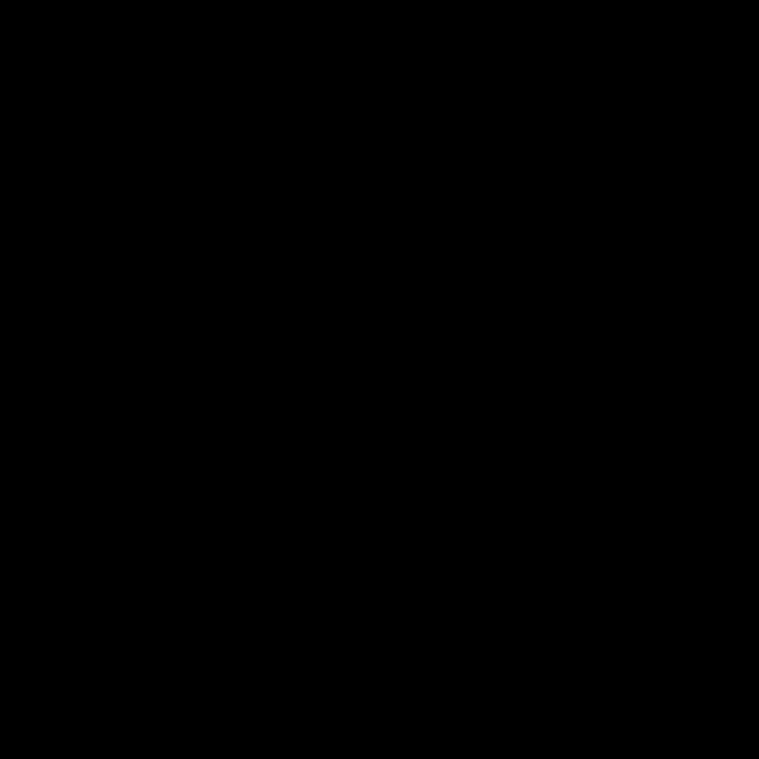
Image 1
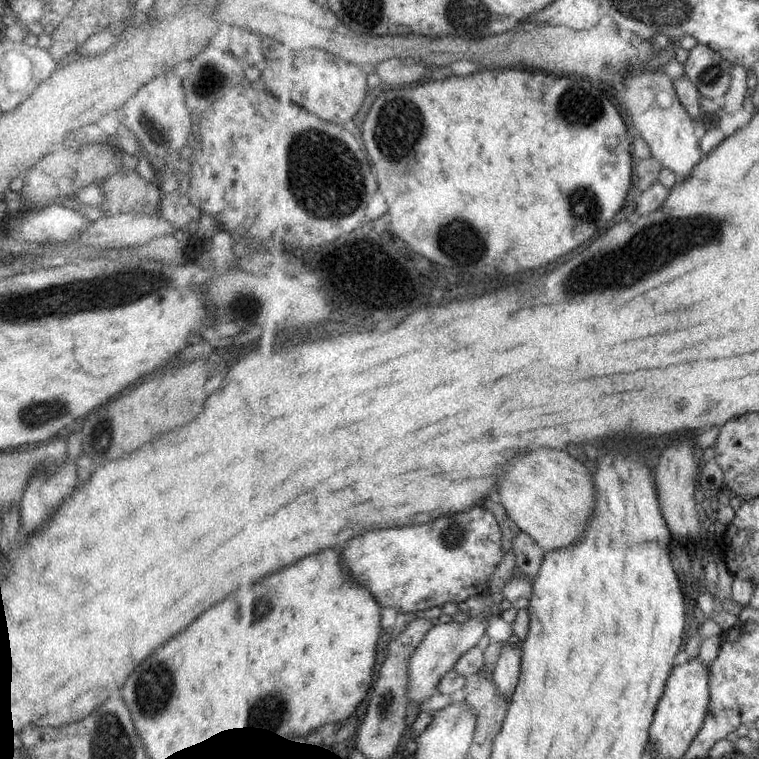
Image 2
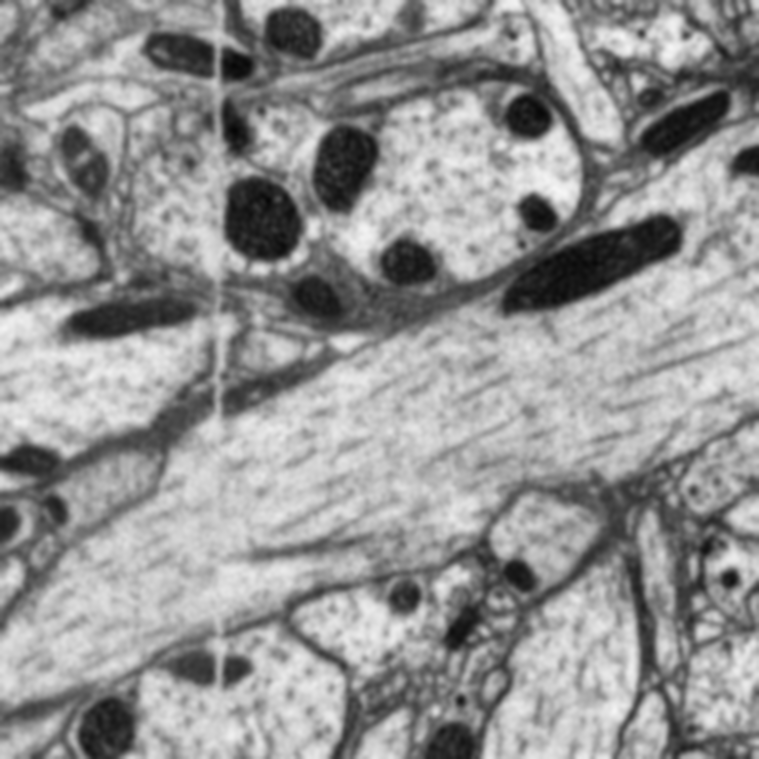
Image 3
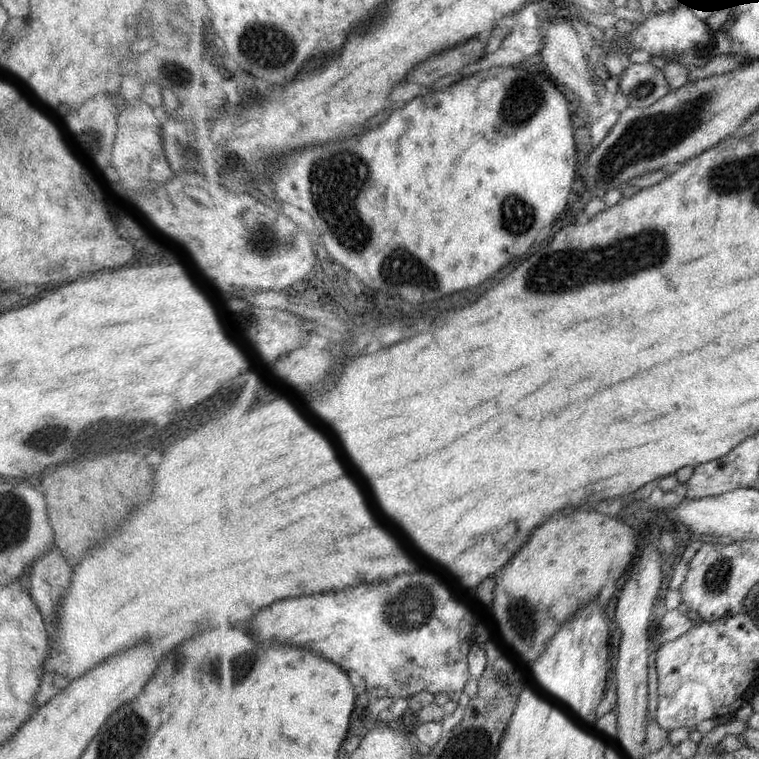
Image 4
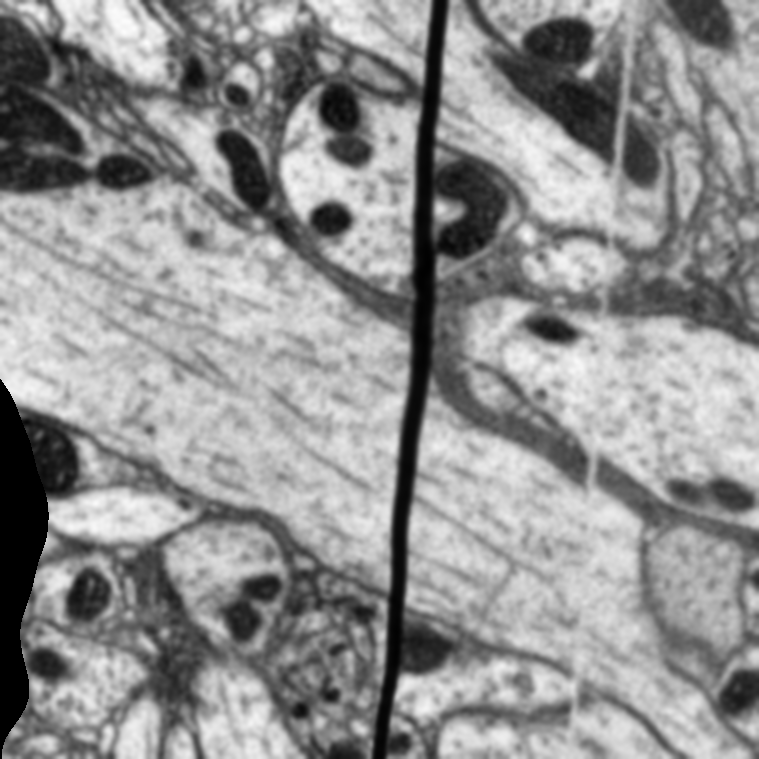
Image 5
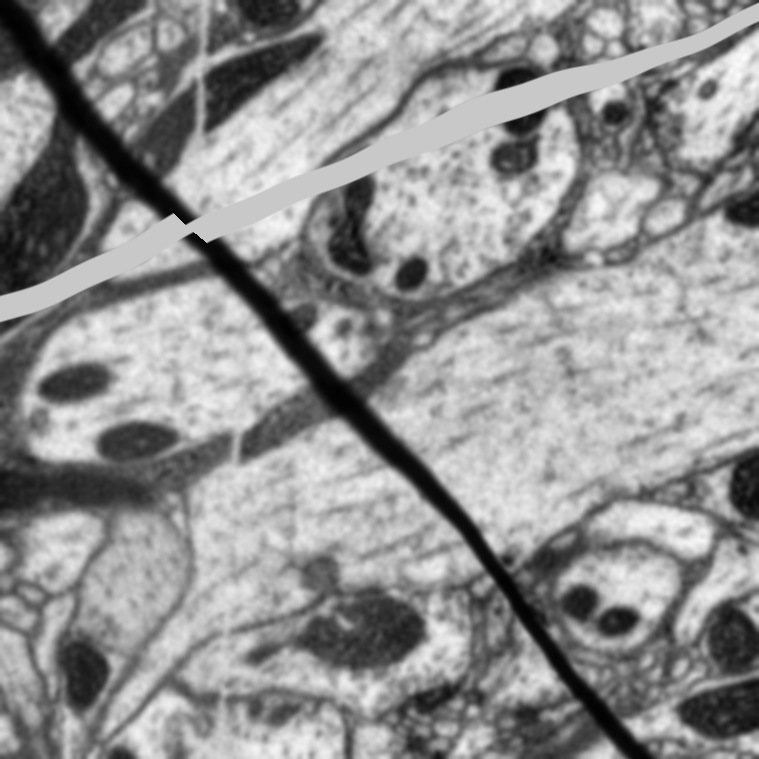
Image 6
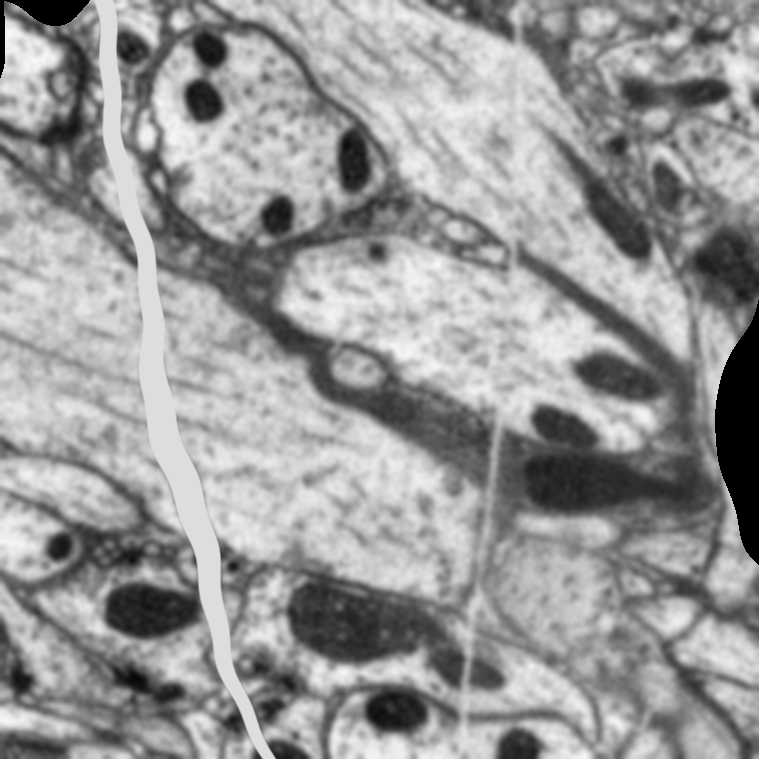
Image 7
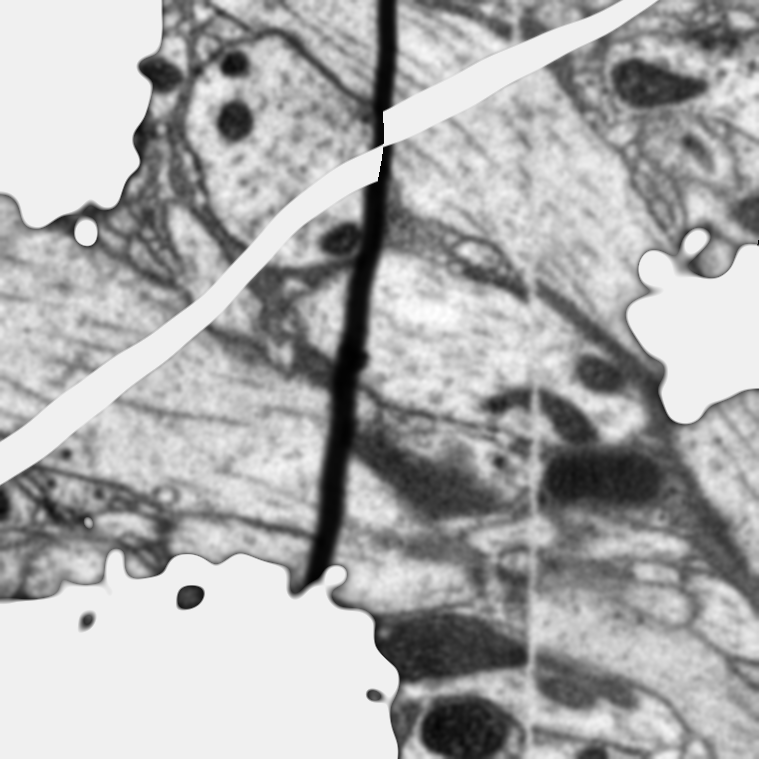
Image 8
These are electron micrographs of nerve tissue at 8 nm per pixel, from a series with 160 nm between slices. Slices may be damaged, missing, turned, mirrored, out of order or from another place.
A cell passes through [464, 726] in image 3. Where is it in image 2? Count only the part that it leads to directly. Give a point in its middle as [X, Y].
[483, 697]

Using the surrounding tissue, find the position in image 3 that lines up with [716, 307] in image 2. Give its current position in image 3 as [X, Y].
[673, 315]

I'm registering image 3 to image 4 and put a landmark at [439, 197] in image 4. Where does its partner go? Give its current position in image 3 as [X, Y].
[453, 189]

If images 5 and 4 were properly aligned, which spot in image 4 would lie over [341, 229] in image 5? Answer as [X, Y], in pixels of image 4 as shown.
[503, 223]

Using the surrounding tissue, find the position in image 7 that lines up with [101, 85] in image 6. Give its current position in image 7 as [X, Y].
[616, 73]

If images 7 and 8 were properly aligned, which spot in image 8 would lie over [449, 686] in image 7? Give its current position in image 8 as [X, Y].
[513, 695]

